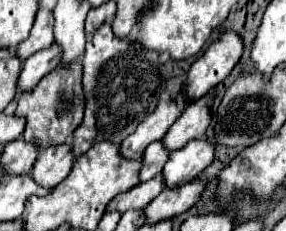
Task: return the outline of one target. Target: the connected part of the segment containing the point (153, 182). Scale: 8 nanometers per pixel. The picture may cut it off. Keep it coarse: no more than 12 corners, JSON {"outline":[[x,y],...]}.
{"outline":[[162,175],[114,197],[108,211],[144,209],[164,189]]}

